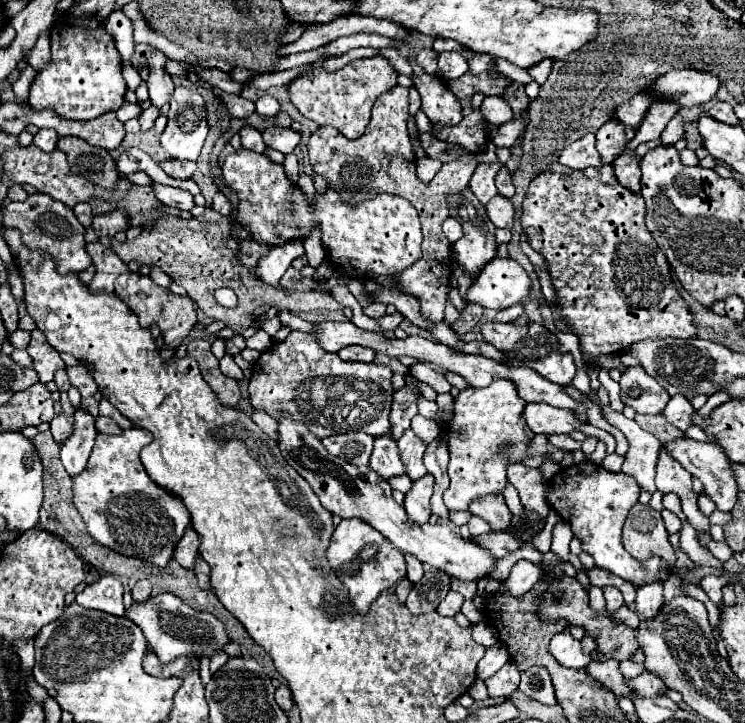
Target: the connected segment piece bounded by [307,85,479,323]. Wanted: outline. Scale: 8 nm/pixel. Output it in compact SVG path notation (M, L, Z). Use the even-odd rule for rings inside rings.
M395 85L375 101L371 121L363 137L347 139L335 127L323 125L309 137L307 151L315 175L327 179L329 187L339 193L341 201L355 205L359 201L371 199L373 195L377 197L381 193L395 193L409 199L415 205L423 225L423 257L405 271L393 275L395 289L399 293L415 297L421 305L421 315L429 323L441 323L447 305L449 279L453 277L455 269L451 243L447 241L447 237L443 237L441 231L441 223L449 217L447 197L451 193L467 189L471 173L479 163L475 157L461 157L457 161L445 163L429 183L423 183L417 177L417 155L413 151L411 137L407 133L407 115L409 115L409 89Z

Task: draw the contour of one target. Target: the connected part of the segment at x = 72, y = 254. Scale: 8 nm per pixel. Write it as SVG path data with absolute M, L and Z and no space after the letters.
M33 193L25 201L11 201L1 209L3 223L1 223L1 235L7 229L19 229L21 241L27 243L29 249L39 249L47 253L51 259L55 259L55 267L63 275L85 271L91 265L91 257L85 251L85 227L79 225L75 213L71 207L57 203L49 195Z

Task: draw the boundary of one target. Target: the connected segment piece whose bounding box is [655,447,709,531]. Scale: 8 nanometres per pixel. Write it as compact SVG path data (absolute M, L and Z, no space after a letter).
M663 447L657 459L657 489L661 493L677 493L683 505L683 513L691 521L691 525L697 531L709 531L709 519L697 507L697 495L691 489L691 481L693 477Z

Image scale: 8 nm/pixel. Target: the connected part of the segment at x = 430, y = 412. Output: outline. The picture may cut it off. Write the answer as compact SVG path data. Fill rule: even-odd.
M423 395L417 397L417 407L419 407L419 415L427 417L427 419L435 419L437 415L437 401L429 401Z

